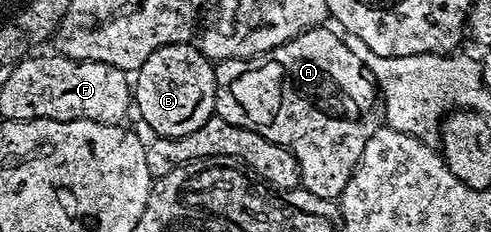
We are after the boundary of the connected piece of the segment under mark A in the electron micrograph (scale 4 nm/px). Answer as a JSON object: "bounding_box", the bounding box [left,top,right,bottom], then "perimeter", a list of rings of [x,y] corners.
{"bounding_box":[214,25,380,201],"perimeter":[[[325,25],[312,27],[265,55],[255,55],[252,59],[223,59],[215,66],[214,76],[218,86],[214,109],[218,117],[287,147],[296,157],[300,183],[305,190],[331,201],[341,196],[344,185],[358,166],[368,137],[372,137],[380,125],[376,84],[366,66],[352,49],[348,49],[348,45],[344,45],[344,41],[328,33]]]}

